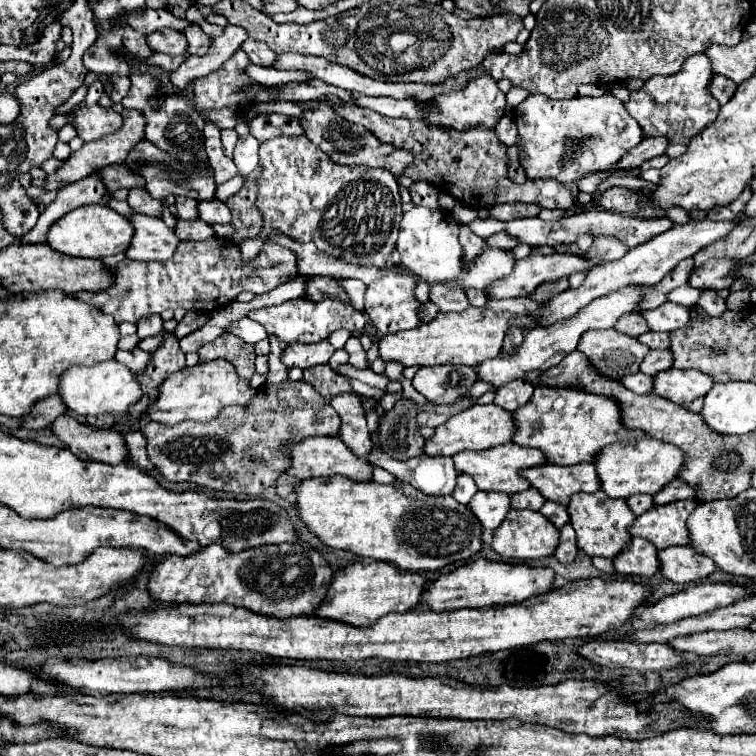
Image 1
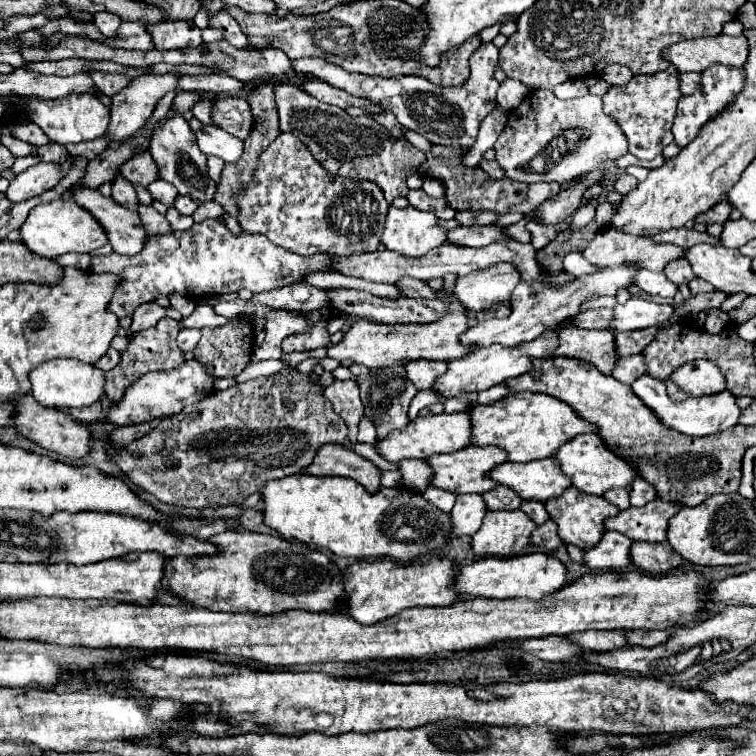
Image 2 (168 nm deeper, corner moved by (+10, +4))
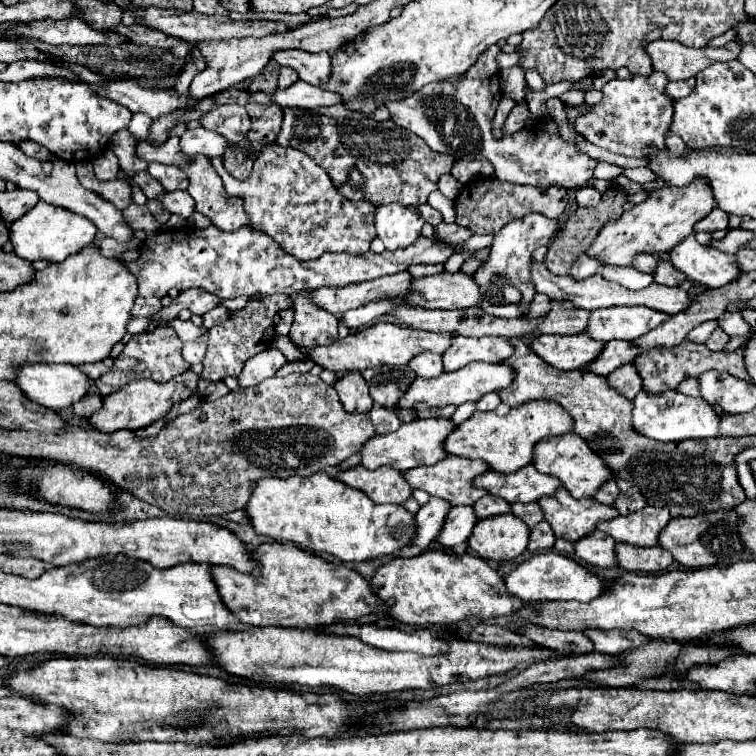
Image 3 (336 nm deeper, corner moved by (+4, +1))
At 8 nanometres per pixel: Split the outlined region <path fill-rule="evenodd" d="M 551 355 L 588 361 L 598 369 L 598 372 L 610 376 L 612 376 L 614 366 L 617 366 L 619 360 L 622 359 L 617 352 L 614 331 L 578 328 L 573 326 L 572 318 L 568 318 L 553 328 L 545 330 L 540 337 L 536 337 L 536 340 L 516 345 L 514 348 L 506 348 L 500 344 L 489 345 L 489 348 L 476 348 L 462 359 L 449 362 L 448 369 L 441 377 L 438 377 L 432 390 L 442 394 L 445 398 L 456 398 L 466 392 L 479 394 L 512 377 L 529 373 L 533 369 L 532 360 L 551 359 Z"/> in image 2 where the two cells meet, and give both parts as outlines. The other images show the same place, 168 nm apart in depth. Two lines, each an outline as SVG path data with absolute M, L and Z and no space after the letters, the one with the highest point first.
M572 318L564 319L560 324L545 330L540 337L536 337L536 340L516 345L514 348L506 348L506 346L500 344L489 345L489 348L476 348L475 351L462 359L449 362L448 369L441 377L438 377L432 390L442 394L445 398L456 398L466 392L479 394L485 389L490 389L494 385L499 385L508 379L512 379L512 377L529 373L533 369L532 360L551 359L554 350L557 350L558 331L571 324L573 324Z
M565 326L558 331L558 346L552 356L588 361L598 372L612 376L621 356L612 330L583 329Z

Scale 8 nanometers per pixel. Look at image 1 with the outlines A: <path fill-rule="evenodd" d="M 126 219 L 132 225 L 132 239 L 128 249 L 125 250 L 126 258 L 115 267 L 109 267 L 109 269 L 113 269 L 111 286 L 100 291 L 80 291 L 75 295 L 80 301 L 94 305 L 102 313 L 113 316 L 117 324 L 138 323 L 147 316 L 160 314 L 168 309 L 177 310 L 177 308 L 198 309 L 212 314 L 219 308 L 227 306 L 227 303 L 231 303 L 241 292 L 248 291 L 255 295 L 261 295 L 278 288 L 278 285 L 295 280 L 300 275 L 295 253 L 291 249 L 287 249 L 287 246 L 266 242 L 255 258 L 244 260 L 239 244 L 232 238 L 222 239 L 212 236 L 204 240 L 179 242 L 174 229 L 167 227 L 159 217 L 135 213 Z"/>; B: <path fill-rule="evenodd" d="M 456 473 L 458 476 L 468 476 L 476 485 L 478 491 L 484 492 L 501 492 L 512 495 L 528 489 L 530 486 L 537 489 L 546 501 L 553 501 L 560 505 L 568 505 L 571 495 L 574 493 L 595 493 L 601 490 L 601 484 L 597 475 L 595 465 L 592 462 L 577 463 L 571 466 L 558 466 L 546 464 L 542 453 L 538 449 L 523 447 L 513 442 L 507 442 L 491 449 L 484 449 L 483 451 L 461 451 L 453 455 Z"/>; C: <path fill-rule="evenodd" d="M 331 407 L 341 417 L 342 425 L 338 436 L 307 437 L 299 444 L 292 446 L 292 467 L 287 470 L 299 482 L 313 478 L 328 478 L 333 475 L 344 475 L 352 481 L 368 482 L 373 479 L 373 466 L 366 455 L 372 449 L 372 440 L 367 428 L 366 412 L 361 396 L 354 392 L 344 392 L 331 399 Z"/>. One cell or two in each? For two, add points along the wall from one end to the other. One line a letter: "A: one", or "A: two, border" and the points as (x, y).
A: two, border (179, 242), (172, 254), (165, 260), (133, 260), (128, 257), (126, 258)
B: two, border (545, 464), (539, 463), (534, 466), (528, 466), (518, 474), (530, 485)
C: two, border (338, 435), (355, 454), (365, 456)

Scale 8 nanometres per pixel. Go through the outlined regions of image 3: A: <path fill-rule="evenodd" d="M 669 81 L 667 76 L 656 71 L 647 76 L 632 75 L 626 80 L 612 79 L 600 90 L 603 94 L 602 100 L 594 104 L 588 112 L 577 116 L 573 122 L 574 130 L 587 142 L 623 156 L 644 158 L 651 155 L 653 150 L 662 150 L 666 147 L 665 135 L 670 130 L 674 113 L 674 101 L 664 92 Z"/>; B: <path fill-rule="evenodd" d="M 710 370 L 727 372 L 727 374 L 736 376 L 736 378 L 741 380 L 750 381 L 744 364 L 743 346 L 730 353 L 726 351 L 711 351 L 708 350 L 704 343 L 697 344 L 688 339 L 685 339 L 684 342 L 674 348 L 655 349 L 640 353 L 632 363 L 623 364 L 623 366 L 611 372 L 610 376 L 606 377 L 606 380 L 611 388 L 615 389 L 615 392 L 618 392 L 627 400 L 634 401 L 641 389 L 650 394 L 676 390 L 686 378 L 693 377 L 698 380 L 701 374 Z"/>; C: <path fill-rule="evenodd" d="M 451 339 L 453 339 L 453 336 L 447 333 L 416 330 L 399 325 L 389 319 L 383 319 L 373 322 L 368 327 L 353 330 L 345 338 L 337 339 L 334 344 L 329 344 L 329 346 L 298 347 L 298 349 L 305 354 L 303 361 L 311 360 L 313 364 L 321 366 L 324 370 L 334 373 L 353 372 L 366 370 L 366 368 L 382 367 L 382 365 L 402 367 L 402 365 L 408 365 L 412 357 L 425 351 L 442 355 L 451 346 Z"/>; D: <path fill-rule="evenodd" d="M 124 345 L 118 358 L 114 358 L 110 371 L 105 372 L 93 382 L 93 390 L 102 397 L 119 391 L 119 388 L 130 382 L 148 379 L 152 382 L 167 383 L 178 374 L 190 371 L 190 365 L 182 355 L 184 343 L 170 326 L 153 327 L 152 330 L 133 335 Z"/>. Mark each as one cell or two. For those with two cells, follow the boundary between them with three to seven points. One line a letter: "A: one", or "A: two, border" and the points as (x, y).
A: one
B: two, border (633, 363), (640, 378), (642, 388)
C: one
D: one

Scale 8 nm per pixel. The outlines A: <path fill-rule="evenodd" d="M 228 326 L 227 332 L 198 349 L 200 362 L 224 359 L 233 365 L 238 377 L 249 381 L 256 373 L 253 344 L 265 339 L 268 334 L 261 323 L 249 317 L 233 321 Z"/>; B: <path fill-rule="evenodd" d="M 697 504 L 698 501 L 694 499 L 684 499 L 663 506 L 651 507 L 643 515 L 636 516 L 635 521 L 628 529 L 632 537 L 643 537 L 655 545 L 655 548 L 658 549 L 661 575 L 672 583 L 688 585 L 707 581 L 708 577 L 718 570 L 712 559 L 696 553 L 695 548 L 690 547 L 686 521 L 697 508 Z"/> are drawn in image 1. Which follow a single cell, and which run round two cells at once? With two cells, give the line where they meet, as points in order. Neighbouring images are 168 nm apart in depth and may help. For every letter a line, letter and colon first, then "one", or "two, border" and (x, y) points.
A: two, border (227, 332), (235, 334), (252, 344)
B: two, border (689, 545), (672, 545), (658, 550)

